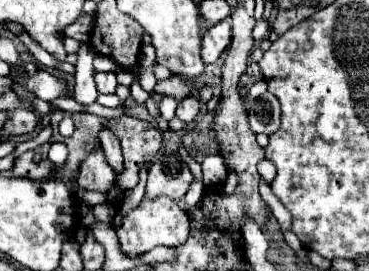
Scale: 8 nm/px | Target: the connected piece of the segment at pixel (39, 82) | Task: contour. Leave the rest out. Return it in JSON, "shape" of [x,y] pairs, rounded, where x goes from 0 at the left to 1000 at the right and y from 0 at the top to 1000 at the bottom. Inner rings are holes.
{"shape":[[[103,262],[87,284],[60,269],[54,284],[43,284],[43,306],[70,314],[70,328],[81,343],[92,343],[98,358],[108,358],[119,373],[146,373],[146,365],[163,365],[163,358],[184,351],[184,306],[173,292],[146,284],[130,262]]]}

